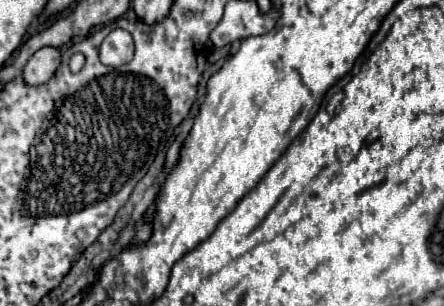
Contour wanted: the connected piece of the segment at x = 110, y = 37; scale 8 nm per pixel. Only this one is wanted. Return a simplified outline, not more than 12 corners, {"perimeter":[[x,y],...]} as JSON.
{"perimeter":[[112,29],[100,45],[100,61],[120,67],[132,61],[134,41]]}

